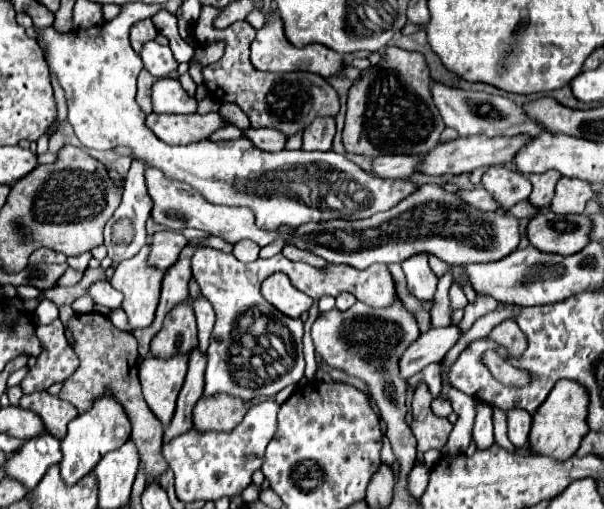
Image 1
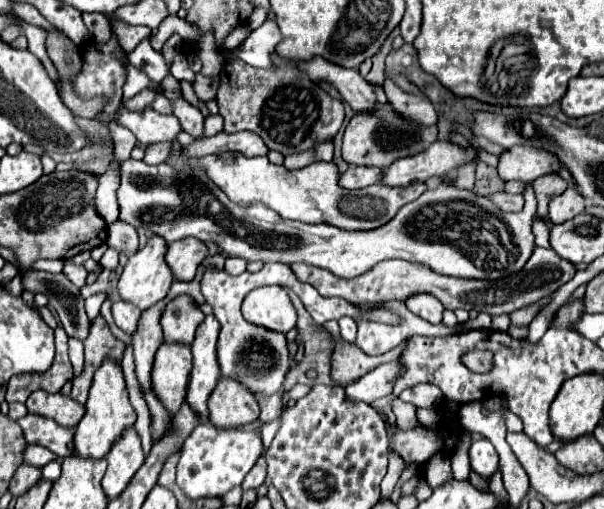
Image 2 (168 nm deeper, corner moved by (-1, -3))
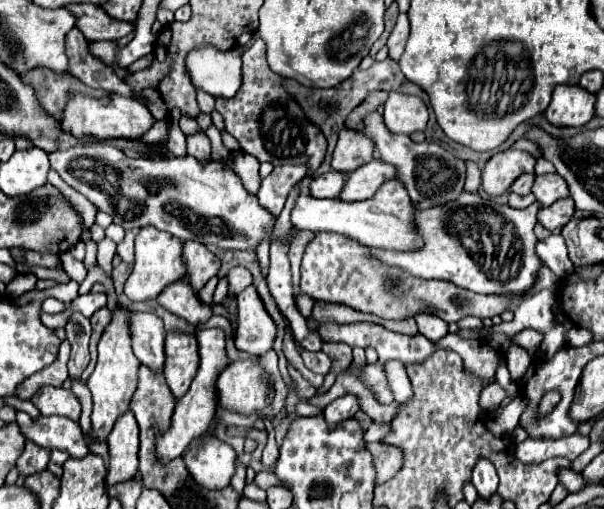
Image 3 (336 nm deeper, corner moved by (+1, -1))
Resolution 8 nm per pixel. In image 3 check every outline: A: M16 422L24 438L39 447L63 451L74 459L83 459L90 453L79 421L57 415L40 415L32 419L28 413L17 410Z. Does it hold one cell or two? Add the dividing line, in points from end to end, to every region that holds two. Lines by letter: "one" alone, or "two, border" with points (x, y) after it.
A: one

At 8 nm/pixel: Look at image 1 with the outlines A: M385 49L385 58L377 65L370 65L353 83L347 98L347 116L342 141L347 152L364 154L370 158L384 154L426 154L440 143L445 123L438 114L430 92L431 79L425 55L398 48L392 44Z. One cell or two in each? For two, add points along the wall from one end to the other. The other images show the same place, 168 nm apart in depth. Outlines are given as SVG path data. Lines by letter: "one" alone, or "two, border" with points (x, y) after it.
A: one

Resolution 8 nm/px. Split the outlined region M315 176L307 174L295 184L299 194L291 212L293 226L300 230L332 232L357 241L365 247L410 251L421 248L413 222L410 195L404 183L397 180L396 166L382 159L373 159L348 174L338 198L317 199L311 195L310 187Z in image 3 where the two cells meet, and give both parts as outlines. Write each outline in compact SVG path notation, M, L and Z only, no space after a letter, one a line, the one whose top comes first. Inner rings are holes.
M373 159L348 174L338 198L349 202L370 199L379 187L393 180L397 180L396 166L382 159Z
M307 174L295 184L299 194L291 212L293 226L300 230L332 232L357 241L365 247L388 250L410 251L421 248L421 238L417 235L413 222L410 195L400 180L384 183L373 197L362 201L343 201L339 198L317 199L311 195L310 187L315 176Z

